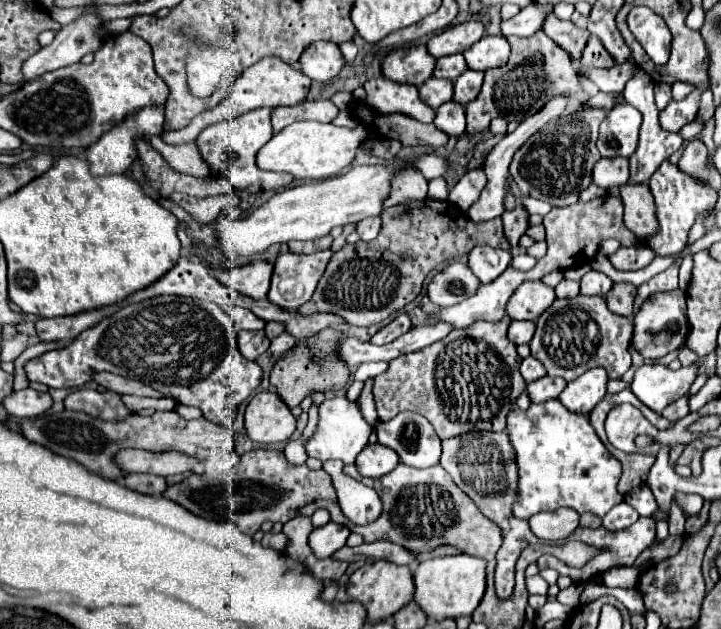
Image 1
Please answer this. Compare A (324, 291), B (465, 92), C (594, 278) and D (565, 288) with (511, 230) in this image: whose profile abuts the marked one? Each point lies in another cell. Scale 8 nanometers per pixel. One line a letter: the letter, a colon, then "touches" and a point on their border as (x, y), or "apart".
A: touches (503, 233)
B: apart
C: apart
D: apart

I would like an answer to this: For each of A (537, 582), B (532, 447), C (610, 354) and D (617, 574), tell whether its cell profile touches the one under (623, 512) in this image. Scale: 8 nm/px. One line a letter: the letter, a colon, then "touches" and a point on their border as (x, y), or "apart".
A: apart
B: touches (612, 508)
C: apart
D: apart

